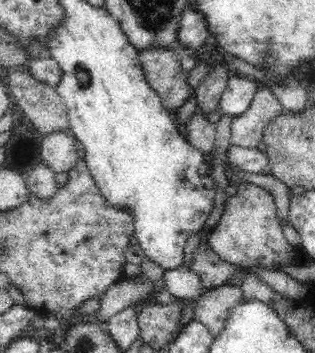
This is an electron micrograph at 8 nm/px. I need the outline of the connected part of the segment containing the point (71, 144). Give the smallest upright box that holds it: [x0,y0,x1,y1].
[41,131,79,173]

